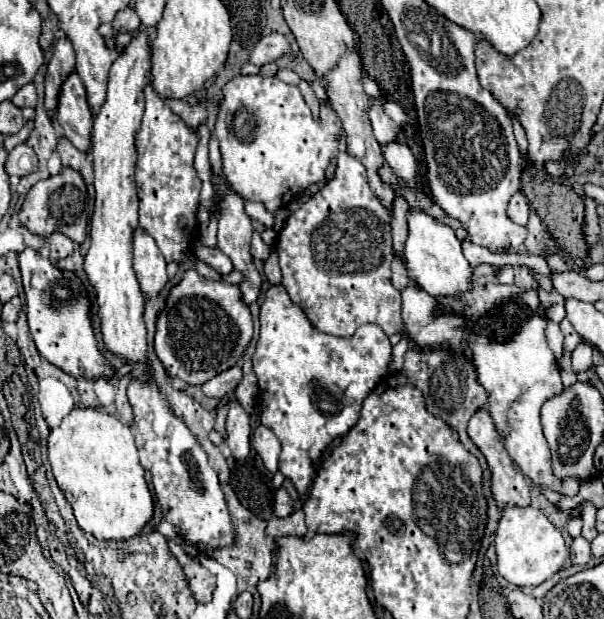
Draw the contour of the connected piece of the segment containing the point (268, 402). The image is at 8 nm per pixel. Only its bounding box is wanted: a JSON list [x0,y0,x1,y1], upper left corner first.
[253,285,391,497]

